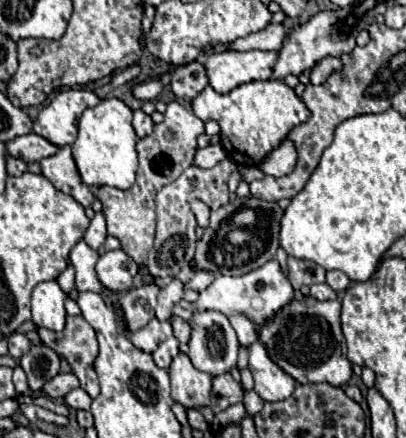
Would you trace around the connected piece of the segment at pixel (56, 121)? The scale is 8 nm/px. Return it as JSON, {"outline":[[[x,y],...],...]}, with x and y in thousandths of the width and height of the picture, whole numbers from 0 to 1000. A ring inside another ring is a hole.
{"outline":[[[163,203],[148,208],[89,267],[84,304],[123,326],[158,336],[187,322],[187,281],[207,249],[241,240],[251,226],[227,208]]]}

